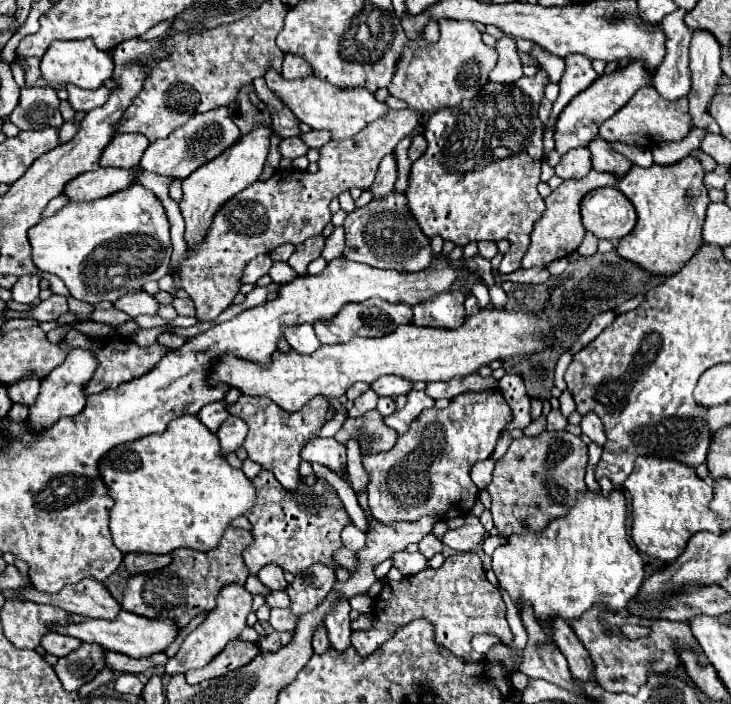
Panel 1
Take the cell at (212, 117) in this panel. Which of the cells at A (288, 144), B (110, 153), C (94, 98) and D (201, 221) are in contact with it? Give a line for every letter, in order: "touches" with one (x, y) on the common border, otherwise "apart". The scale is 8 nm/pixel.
A: apart
B: touches (143, 153)
C: apart
D: touches (212, 159)

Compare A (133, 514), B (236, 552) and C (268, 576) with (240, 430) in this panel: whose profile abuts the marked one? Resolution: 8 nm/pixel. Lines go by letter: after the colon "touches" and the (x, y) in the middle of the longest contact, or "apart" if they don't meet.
A: touches (219, 444)
B: apart
C: apart

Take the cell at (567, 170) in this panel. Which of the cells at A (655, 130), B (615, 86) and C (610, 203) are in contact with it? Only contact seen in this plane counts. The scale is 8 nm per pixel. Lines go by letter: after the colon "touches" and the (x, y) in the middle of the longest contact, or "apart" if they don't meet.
A: apart
B: touches (574, 147)
C: apart

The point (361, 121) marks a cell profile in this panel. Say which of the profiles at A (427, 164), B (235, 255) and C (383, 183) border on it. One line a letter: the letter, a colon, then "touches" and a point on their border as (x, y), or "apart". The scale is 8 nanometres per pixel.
A: apart
B: touches (361, 129)
C: apart

